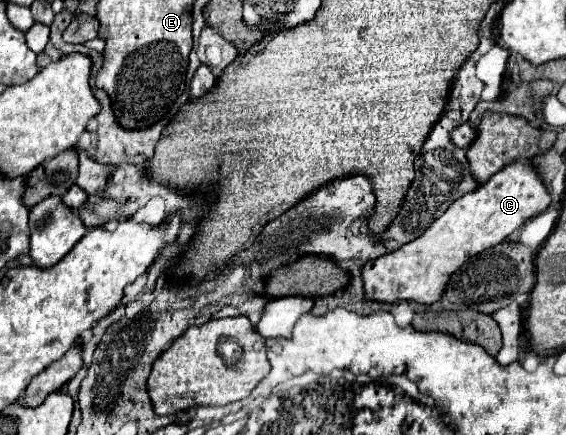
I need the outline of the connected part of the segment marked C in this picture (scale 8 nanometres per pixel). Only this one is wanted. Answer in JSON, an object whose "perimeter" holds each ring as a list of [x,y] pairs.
{"perimeter":[[[512,162],[498,170],[474,192],[464,194],[416,240],[402,248],[370,260],[362,268],[364,298],[372,302],[418,302],[434,304],[442,298],[450,276],[474,254],[500,244],[526,220],[550,206],[550,194],[534,166]]]}

